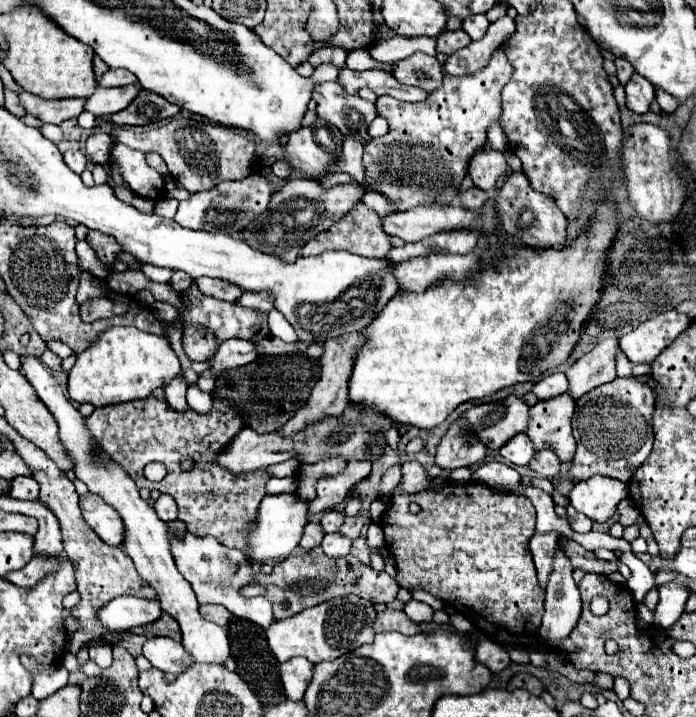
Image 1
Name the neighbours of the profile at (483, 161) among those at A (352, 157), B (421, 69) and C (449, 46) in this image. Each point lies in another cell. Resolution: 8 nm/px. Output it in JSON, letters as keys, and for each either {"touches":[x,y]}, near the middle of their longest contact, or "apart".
{"A":"apart","B":"apart","C":"apart"}

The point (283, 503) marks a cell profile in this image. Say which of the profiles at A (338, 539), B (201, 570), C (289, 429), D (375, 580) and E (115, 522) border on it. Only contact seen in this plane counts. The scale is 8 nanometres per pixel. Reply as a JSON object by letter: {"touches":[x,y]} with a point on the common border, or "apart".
{"A":"apart","B":{"touches":[246,558]},"C":"apart","D":{"touches":[287,556]},"E":"apart"}

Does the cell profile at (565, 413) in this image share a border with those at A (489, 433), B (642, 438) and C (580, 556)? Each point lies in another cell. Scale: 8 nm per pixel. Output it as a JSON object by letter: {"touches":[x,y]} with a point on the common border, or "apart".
{"A":{"touches":[528,419]},"B":{"touches":[572,430]},"C":"apart"}

